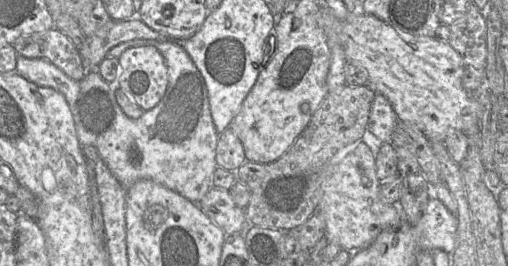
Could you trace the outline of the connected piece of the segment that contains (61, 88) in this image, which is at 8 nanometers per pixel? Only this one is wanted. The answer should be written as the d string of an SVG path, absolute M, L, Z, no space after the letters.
M18 55L16 72L37 86L50 87L61 93L71 110L77 102L80 82L68 77L48 60L26 58Z

